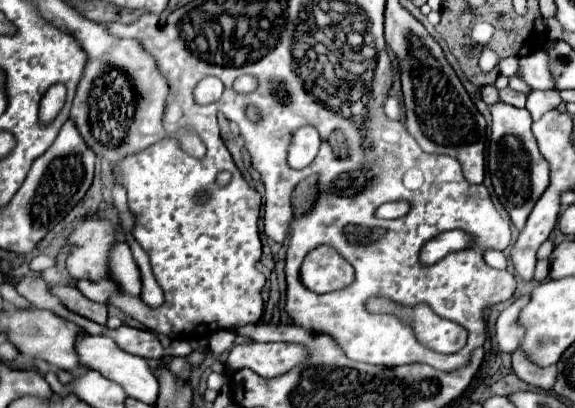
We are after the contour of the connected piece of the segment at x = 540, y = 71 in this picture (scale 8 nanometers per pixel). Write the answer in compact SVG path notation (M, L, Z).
M534 52L518 60L518 74L532 90L554 88L552 74L548 70L548 58L544 52Z

